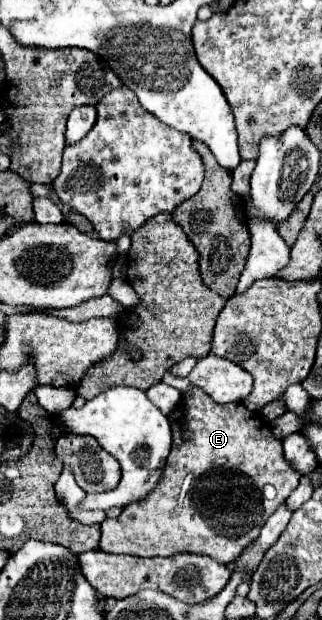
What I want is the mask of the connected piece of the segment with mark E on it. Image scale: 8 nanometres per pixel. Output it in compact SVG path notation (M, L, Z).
M196 386L182 396L178 406L168 414L172 424L172 450L164 468L164 480L148 500L130 504L118 518L106 518L102 522L100 548L112 554L136 554L144 558L192 552L230 564L260 536L270 514L286 502L288 494L298 486L300 472L284 458L282 440L272 434L270 424L258 412L248 410L244 402L222 406Z

